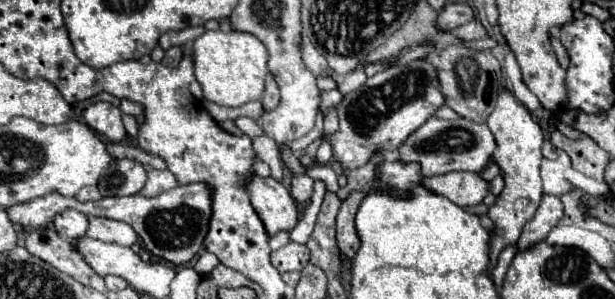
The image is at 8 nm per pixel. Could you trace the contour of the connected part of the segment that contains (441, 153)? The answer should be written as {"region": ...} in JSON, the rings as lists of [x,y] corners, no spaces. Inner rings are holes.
{"region":[[[430,117],[424,125],[420,125],[404,139],[404,143],[398,147],[398,153],[402,163],[418,163],[424,177],[444,175],[450,171],[480,173],[494,153],[494,135],[486,125],[478,125],[462,117],[456,121]]]}

